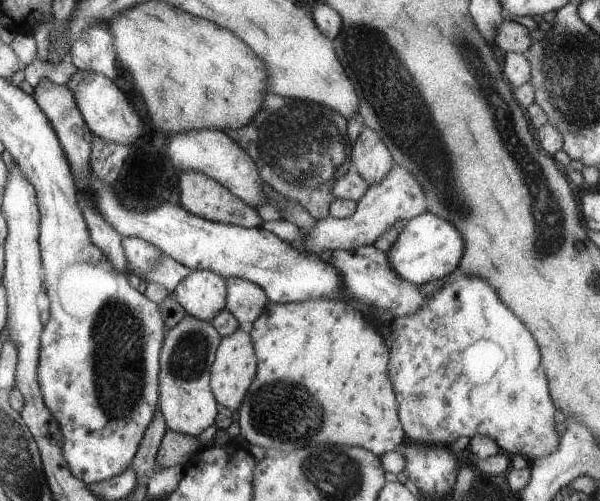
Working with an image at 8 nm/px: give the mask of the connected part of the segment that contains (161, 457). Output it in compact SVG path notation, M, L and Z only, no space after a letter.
M173 430L163 434L158 452L157 468L167 469L176 465L183 467L193 459L202 448L197 437L186 436Z

